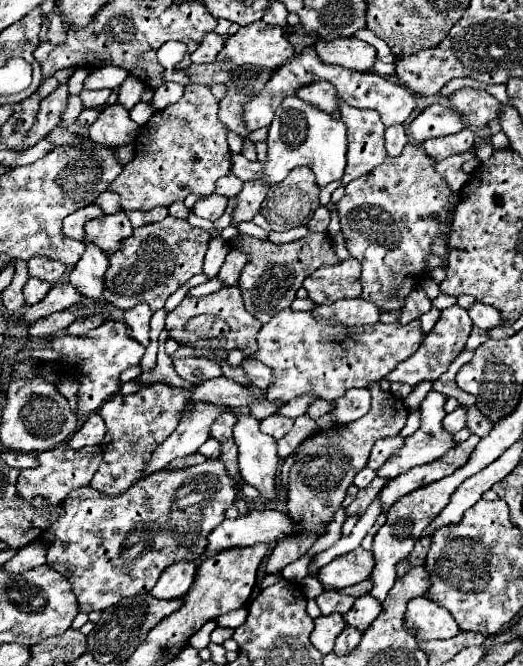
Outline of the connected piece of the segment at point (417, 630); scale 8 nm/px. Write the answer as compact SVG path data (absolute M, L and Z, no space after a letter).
M424 596L408 602L404 624L416 634L418 642L448 640L460 632L454 616Z

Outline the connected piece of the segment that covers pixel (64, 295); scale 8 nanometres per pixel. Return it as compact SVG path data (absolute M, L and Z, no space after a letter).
M62 284L62 286L54 286L50 288L50 292L46 294L46 298L34 306L26 308L26 314L22 316L22 322L26 326L30 326L32 322L50 316L52 312L60 312L66 308L72 308L74 304L80 302L80 292L76 288L72 288L70 284Z

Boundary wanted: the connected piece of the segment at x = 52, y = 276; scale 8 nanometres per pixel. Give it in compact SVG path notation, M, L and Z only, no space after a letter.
M32 256L28 260L28 270L30 270L30 276L46 280L48 284L56 284L56 280L64 274L66 268L64 268L62 262L48 260L44 256Z

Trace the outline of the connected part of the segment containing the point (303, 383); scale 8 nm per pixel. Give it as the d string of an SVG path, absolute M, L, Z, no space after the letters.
M284 310L260 328L260 332L256 334L256 342L258 342L258 350L250 358L264 362L276 374L276 382L272 382L272 386L266 390L266 398L270 402L288 404L290 400L304 394L312 394L316 398L336 402L350 388L366 388L370 382L382 380L390 370L396 368L398 362L412 356L420 348L422 334L420 334L420 322L410 322L408 326L376 322L376 324L348 328L348 326L328 326L326 322L320 322L320 318L312 318L310 312Z

